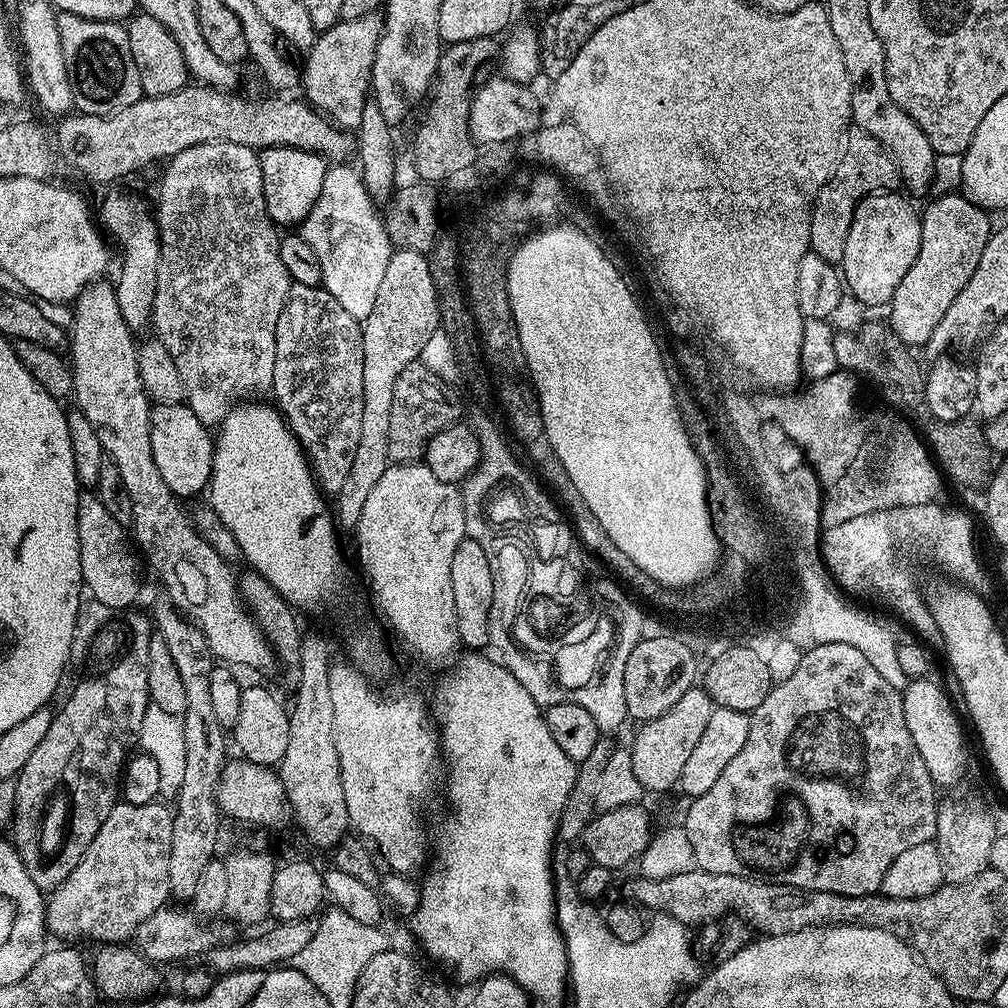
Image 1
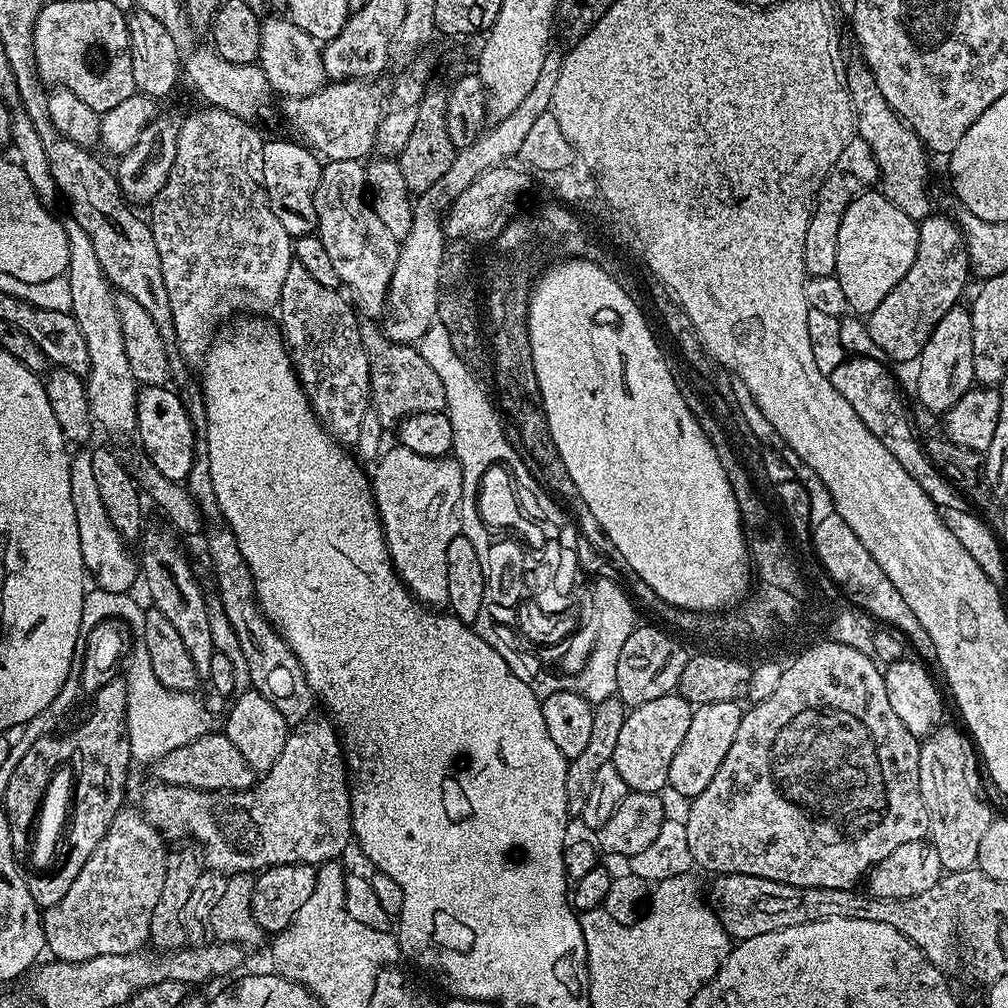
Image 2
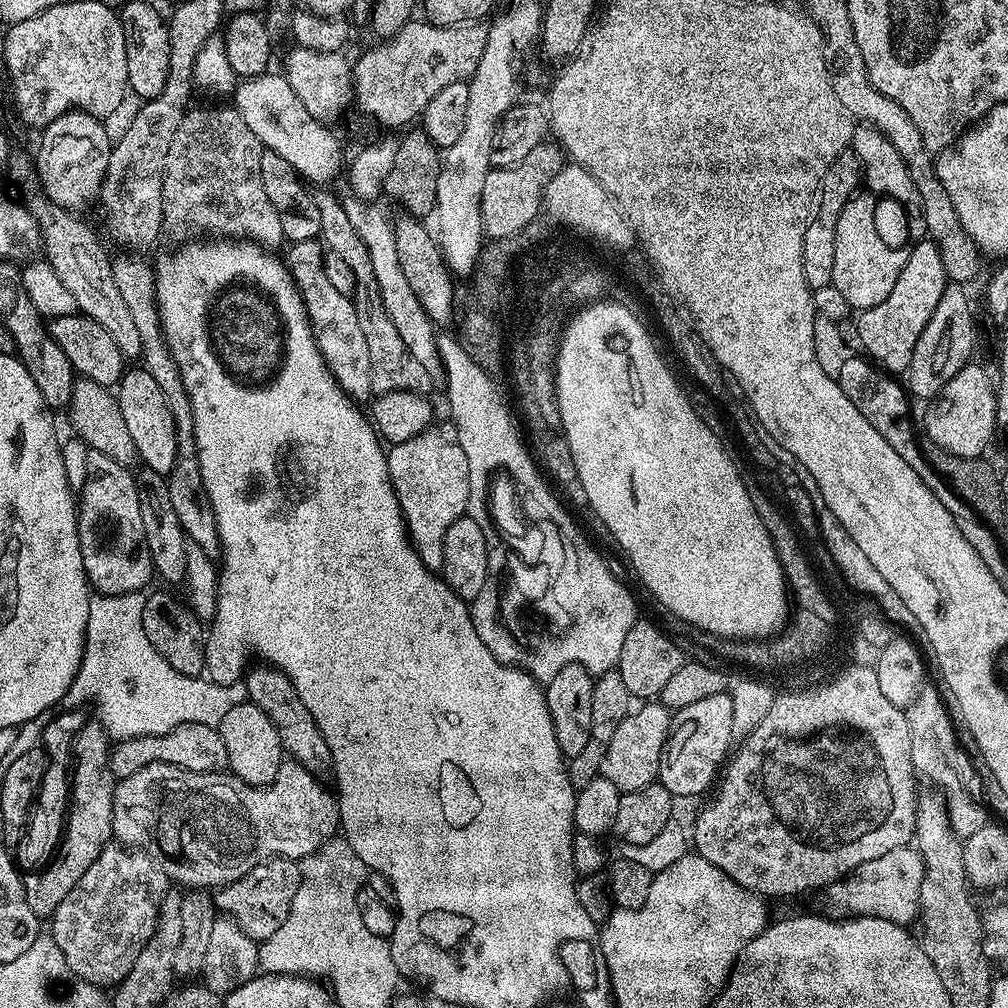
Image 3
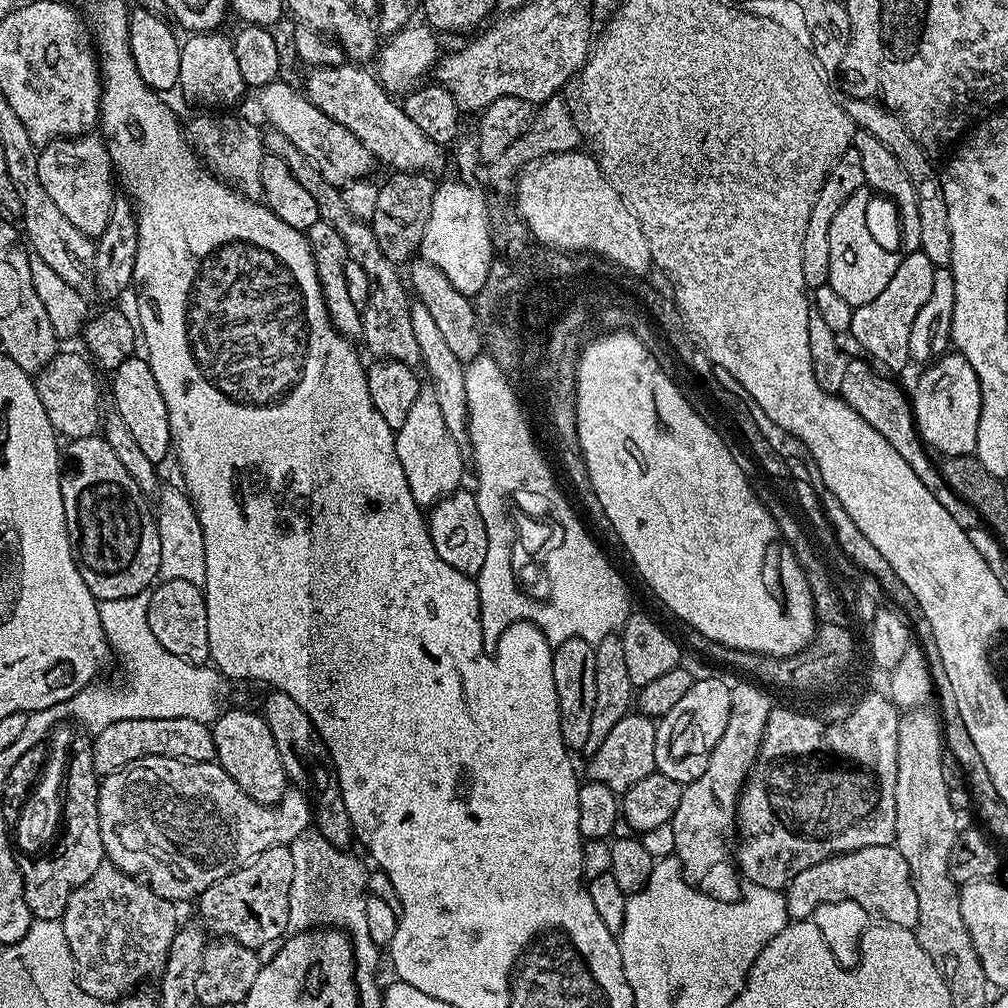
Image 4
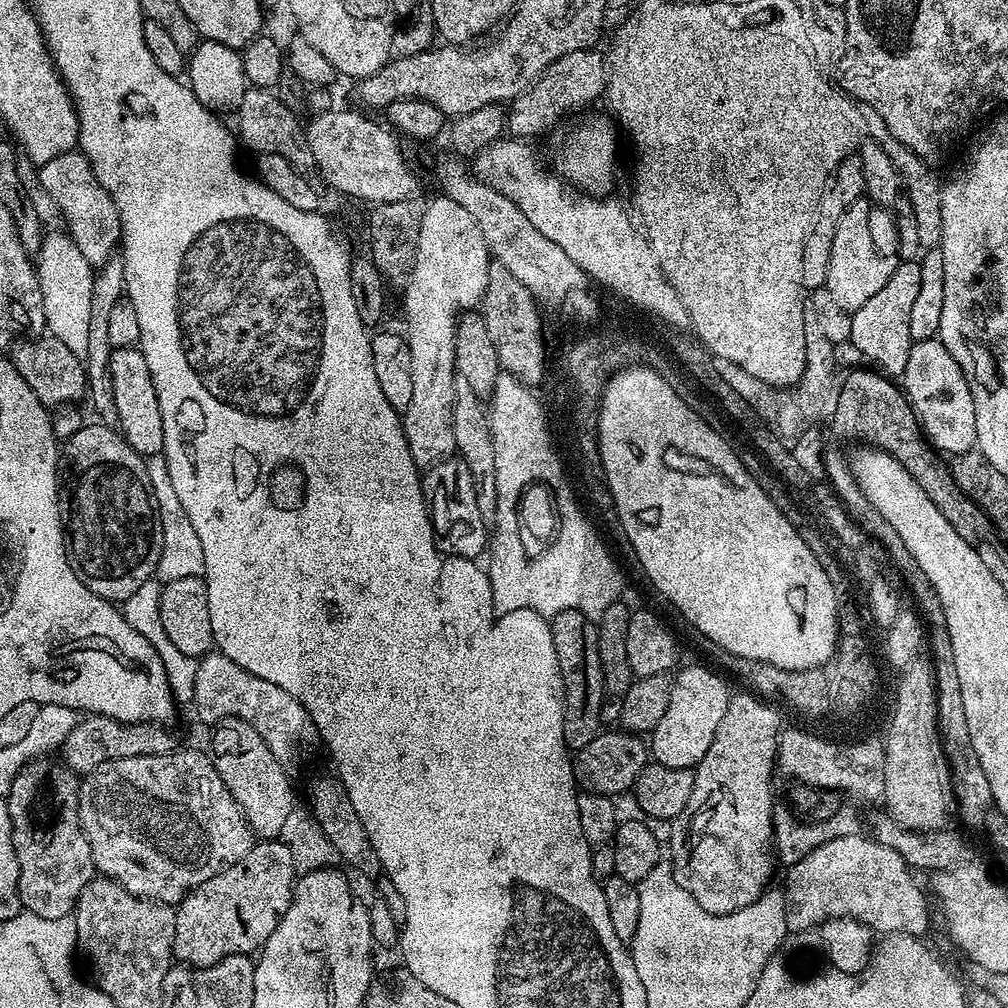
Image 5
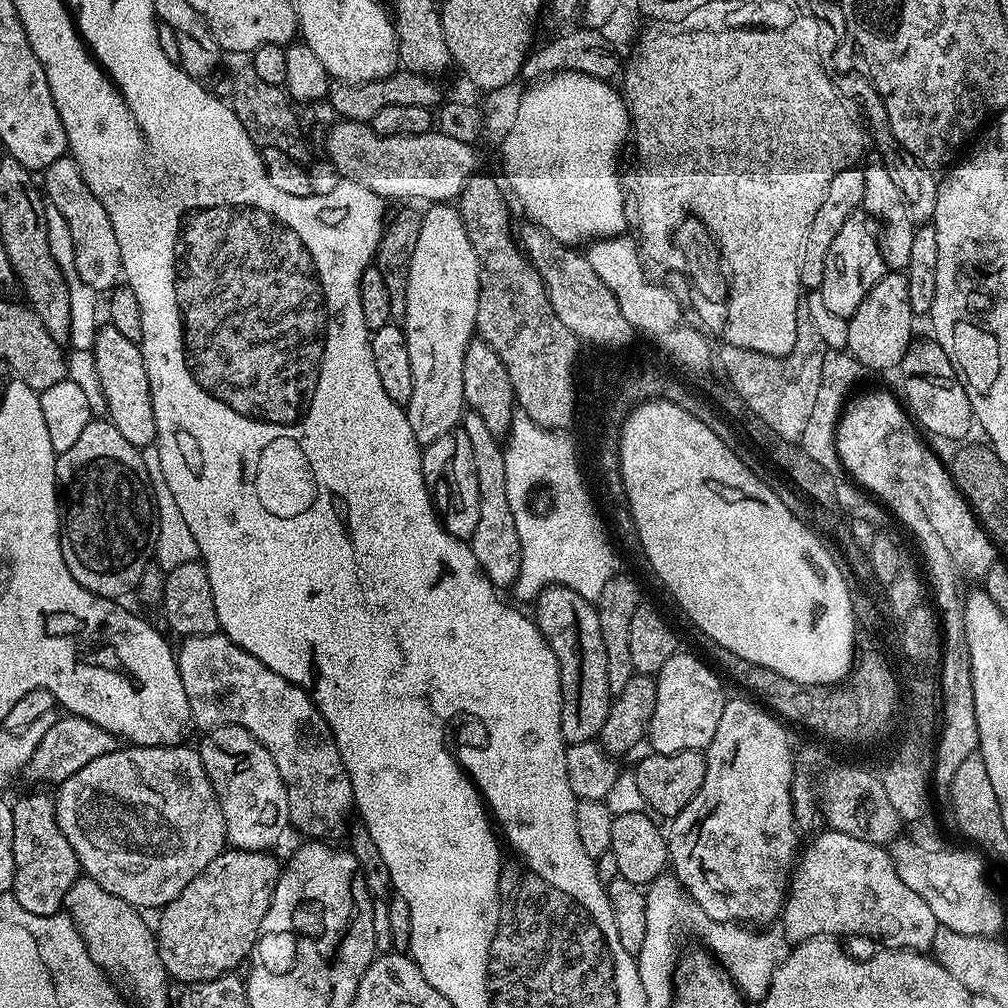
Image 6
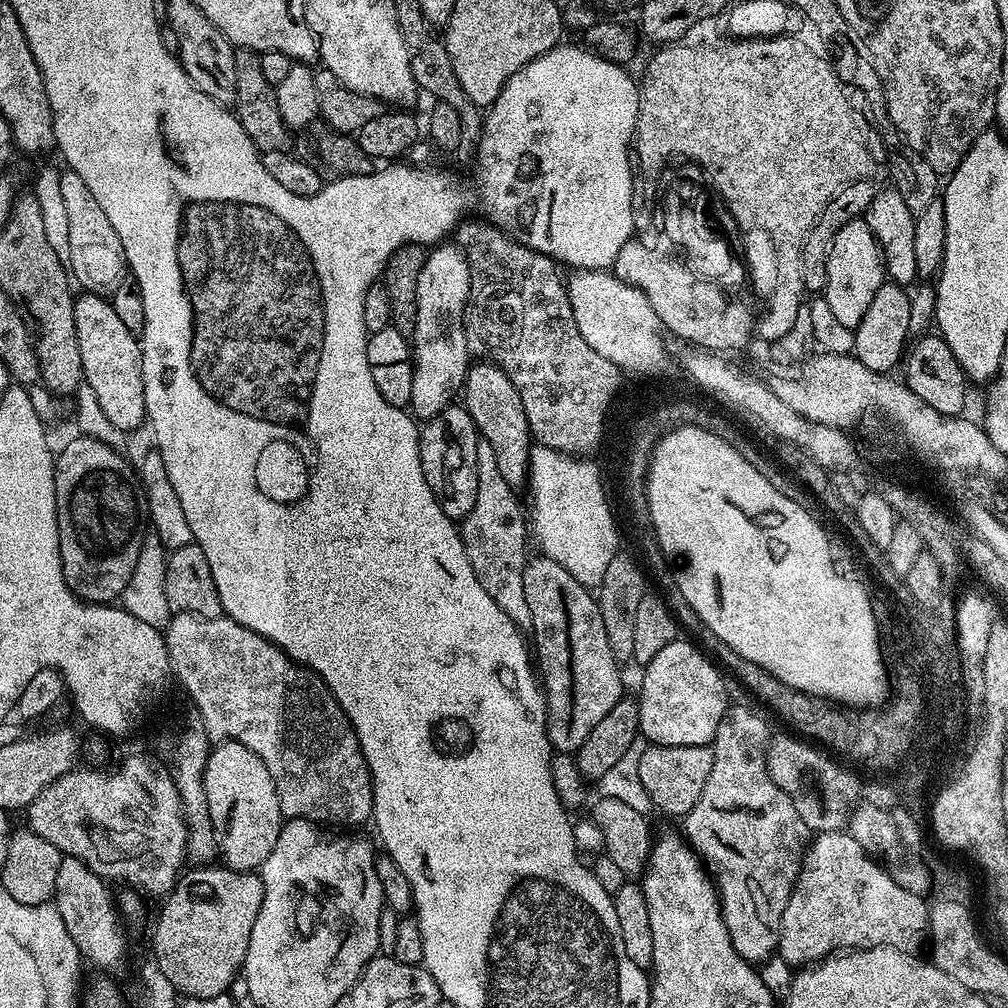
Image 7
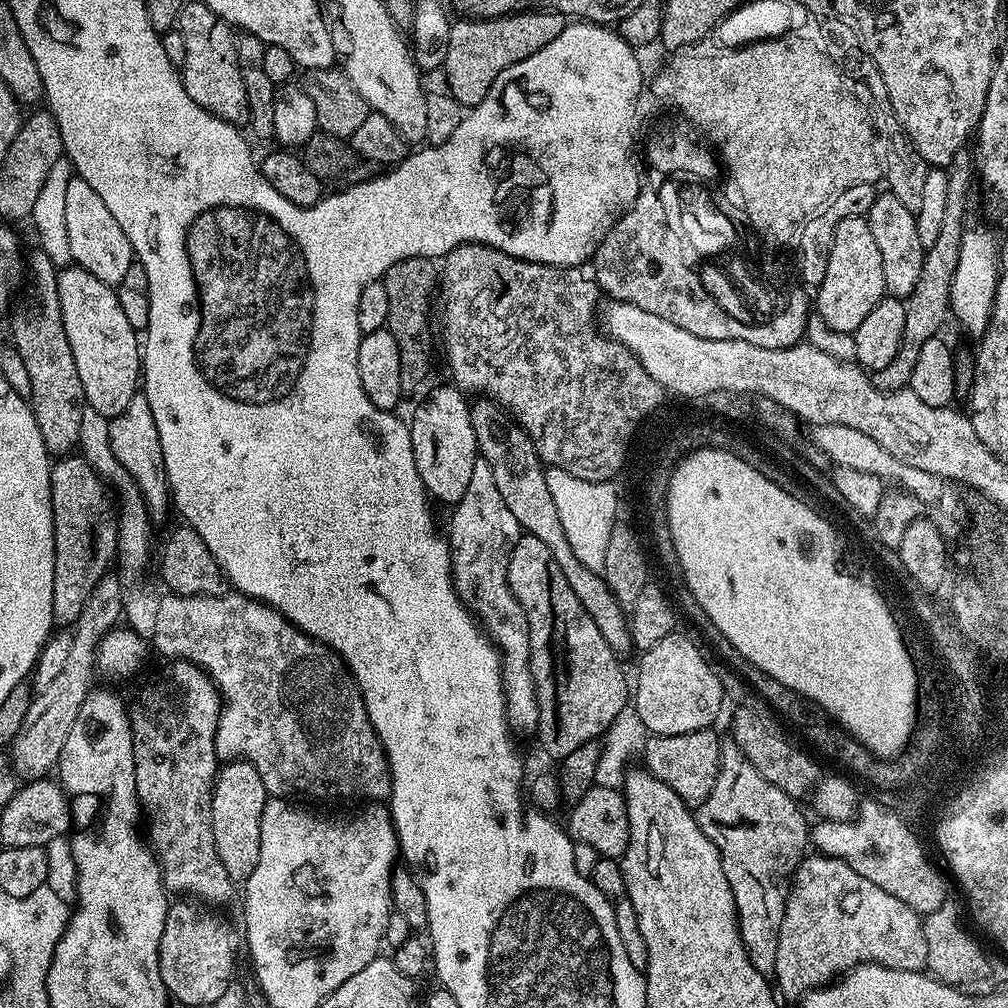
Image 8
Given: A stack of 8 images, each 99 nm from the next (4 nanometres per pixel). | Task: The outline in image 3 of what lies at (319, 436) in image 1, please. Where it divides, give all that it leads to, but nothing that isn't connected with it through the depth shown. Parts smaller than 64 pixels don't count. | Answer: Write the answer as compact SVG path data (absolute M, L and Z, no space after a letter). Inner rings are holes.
M319 239L297 240L294 248L296 256L287 257L286 263L306 306L306 314L318 350L328 363L328 369L332 371L332 377L340 384L341 390L357 402L364 402L364 399L367 401L373 395L370 382L370 354L366 354L366 338L362 334L362 326L358 323L353 297L334 290L330 278L326 278L325 249Z

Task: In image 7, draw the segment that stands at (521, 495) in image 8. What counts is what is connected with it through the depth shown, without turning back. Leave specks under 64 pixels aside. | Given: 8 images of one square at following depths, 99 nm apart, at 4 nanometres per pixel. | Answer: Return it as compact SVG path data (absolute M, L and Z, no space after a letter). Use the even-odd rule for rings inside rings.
M473 363L464 375L462 406L470 414L479 439L490 442L502 478L506 478L512 489L523 489L528 479L528 463L534 441L522 398L518 398L518 390L514 390L514 382L510 382L510 378L506 378L506 374L496 364Z

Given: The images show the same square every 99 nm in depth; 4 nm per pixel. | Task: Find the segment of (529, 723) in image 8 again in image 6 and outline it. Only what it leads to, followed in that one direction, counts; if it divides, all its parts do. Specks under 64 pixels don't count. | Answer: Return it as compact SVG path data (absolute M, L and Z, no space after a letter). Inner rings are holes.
M465 411L462 417L462 431L466 438L470 438L470 450L474 450L474 470L478 474L478 526L474 526L471 546L474 558L482 566L482 570L495 584L497 589L511 589L520 577L520 543L518 530L514 526L514 514L510 514L510 501L506 498L506 462L501 441L494 434L482 418L474 411Z

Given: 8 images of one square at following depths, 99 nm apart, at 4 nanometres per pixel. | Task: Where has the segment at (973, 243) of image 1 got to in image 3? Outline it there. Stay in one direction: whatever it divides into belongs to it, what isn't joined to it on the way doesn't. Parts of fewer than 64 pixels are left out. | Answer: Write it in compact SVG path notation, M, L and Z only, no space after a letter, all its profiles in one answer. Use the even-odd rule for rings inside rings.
M925 238L908 248L906 266L902 266L902 274L898 274L898 282L894 282L889 296L878 302L878 306L863 309L855 317L863 351L883 371L907 373L914 346L918 346L918 338L922 330L926 330L926 322L930 322L930 314L934 314L938 298L942 298L942 290L949 282L938 246L931 238Z

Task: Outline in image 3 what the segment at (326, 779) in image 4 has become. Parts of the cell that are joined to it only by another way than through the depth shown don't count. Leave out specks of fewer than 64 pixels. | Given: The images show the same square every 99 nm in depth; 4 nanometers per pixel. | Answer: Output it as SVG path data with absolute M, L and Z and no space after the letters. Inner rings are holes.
M260 662L257 665L257 668L249 667L242 680L248 688L248 700L258 705L266 714L266 718L274 722L274 730L278 730L280 744L291 759L302 767L309 768L315 776L327 777L332 767L332 755L326 746L326 738L322 738L314 718L310 718L310 710L306 710L302 698L298 698L294 682L290 682L290 678L283 670L273 668L267 662Z

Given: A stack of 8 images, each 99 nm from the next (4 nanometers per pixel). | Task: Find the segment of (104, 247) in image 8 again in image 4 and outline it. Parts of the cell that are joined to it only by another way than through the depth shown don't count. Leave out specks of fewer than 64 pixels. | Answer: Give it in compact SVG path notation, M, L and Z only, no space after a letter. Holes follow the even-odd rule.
M85 134L67 140L55 140L43 145L39 154L38 178L42 178L46 194L50 194L58 210L62 210L62 214L70 218L73 226L82 230L82 234L93 238L100 237L106 226L110 226L114 202L118 199L118 192L114 187L112 159L103 139L96 134Z

